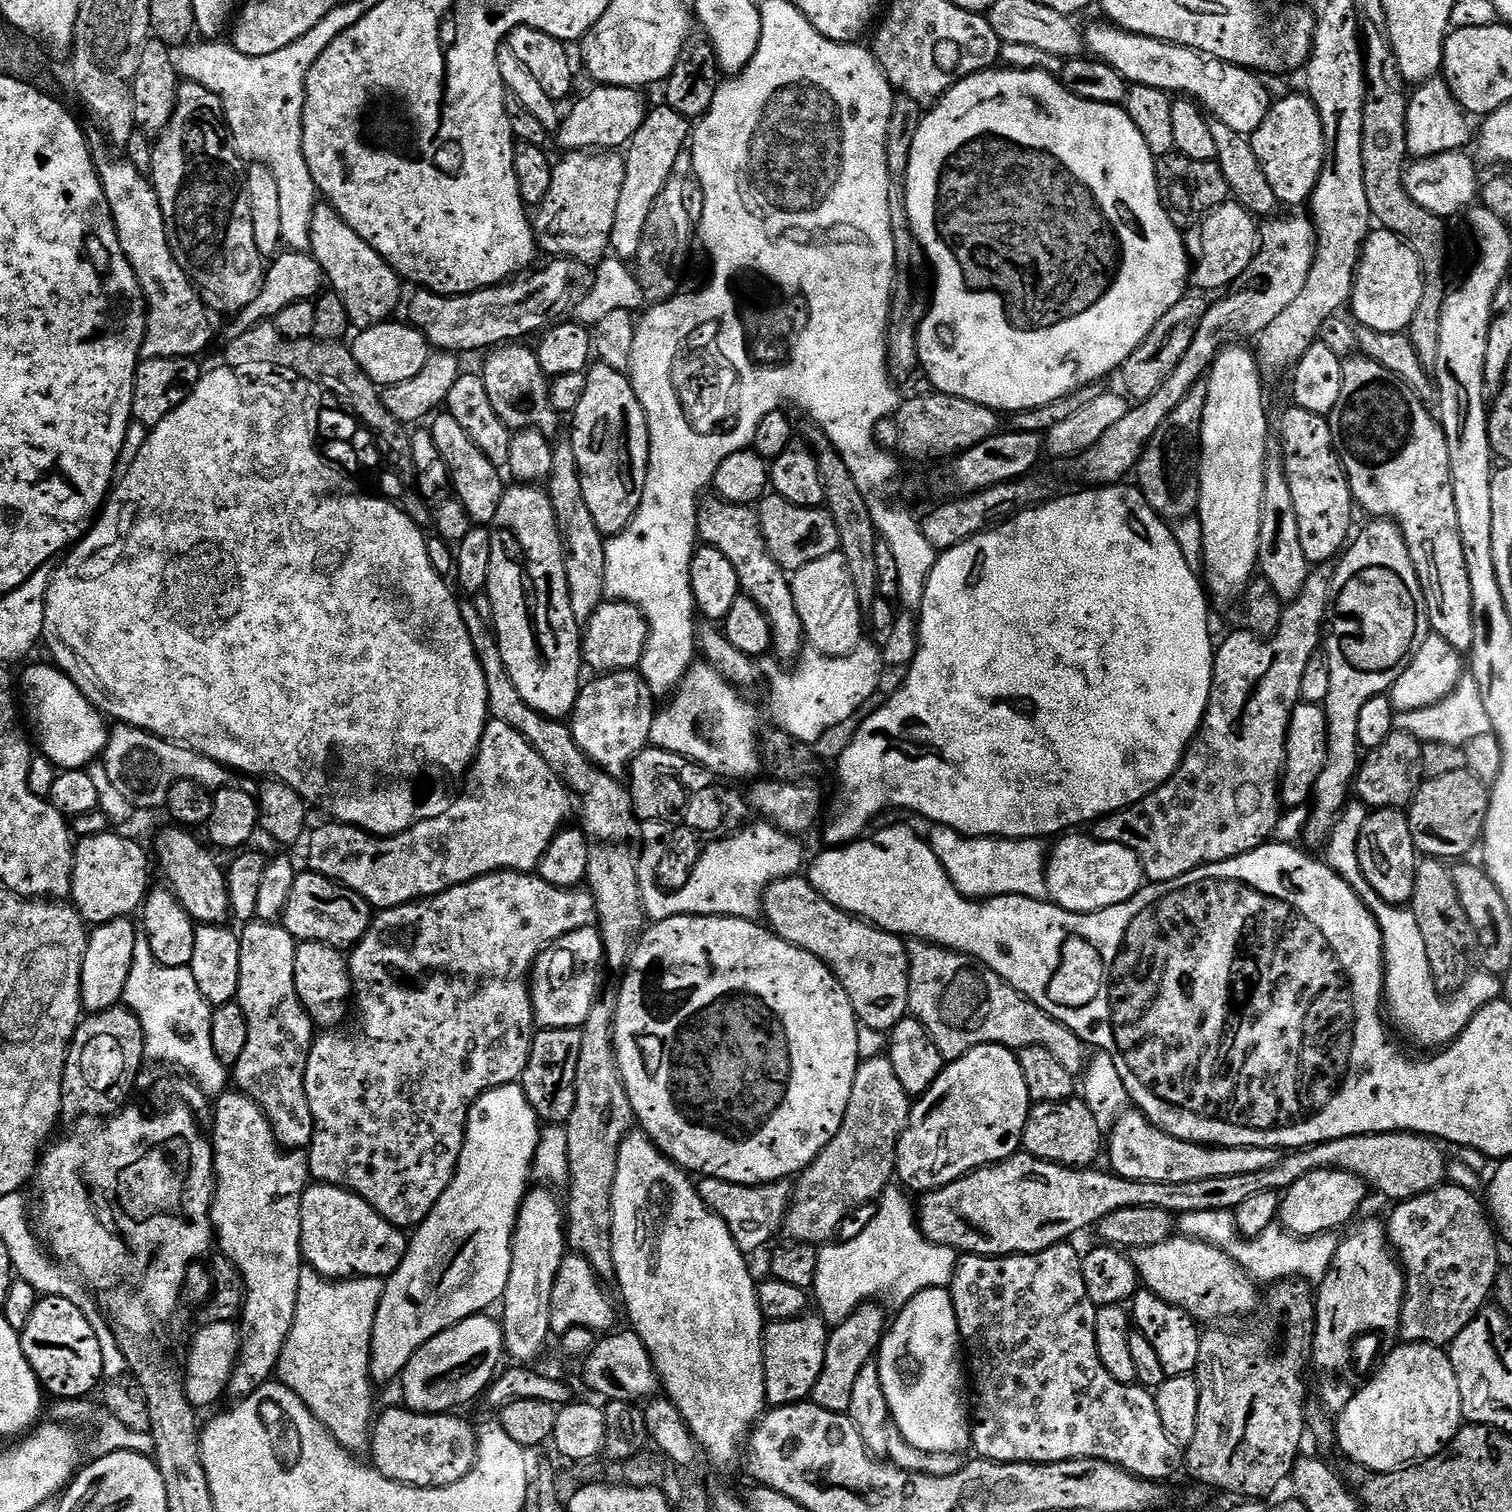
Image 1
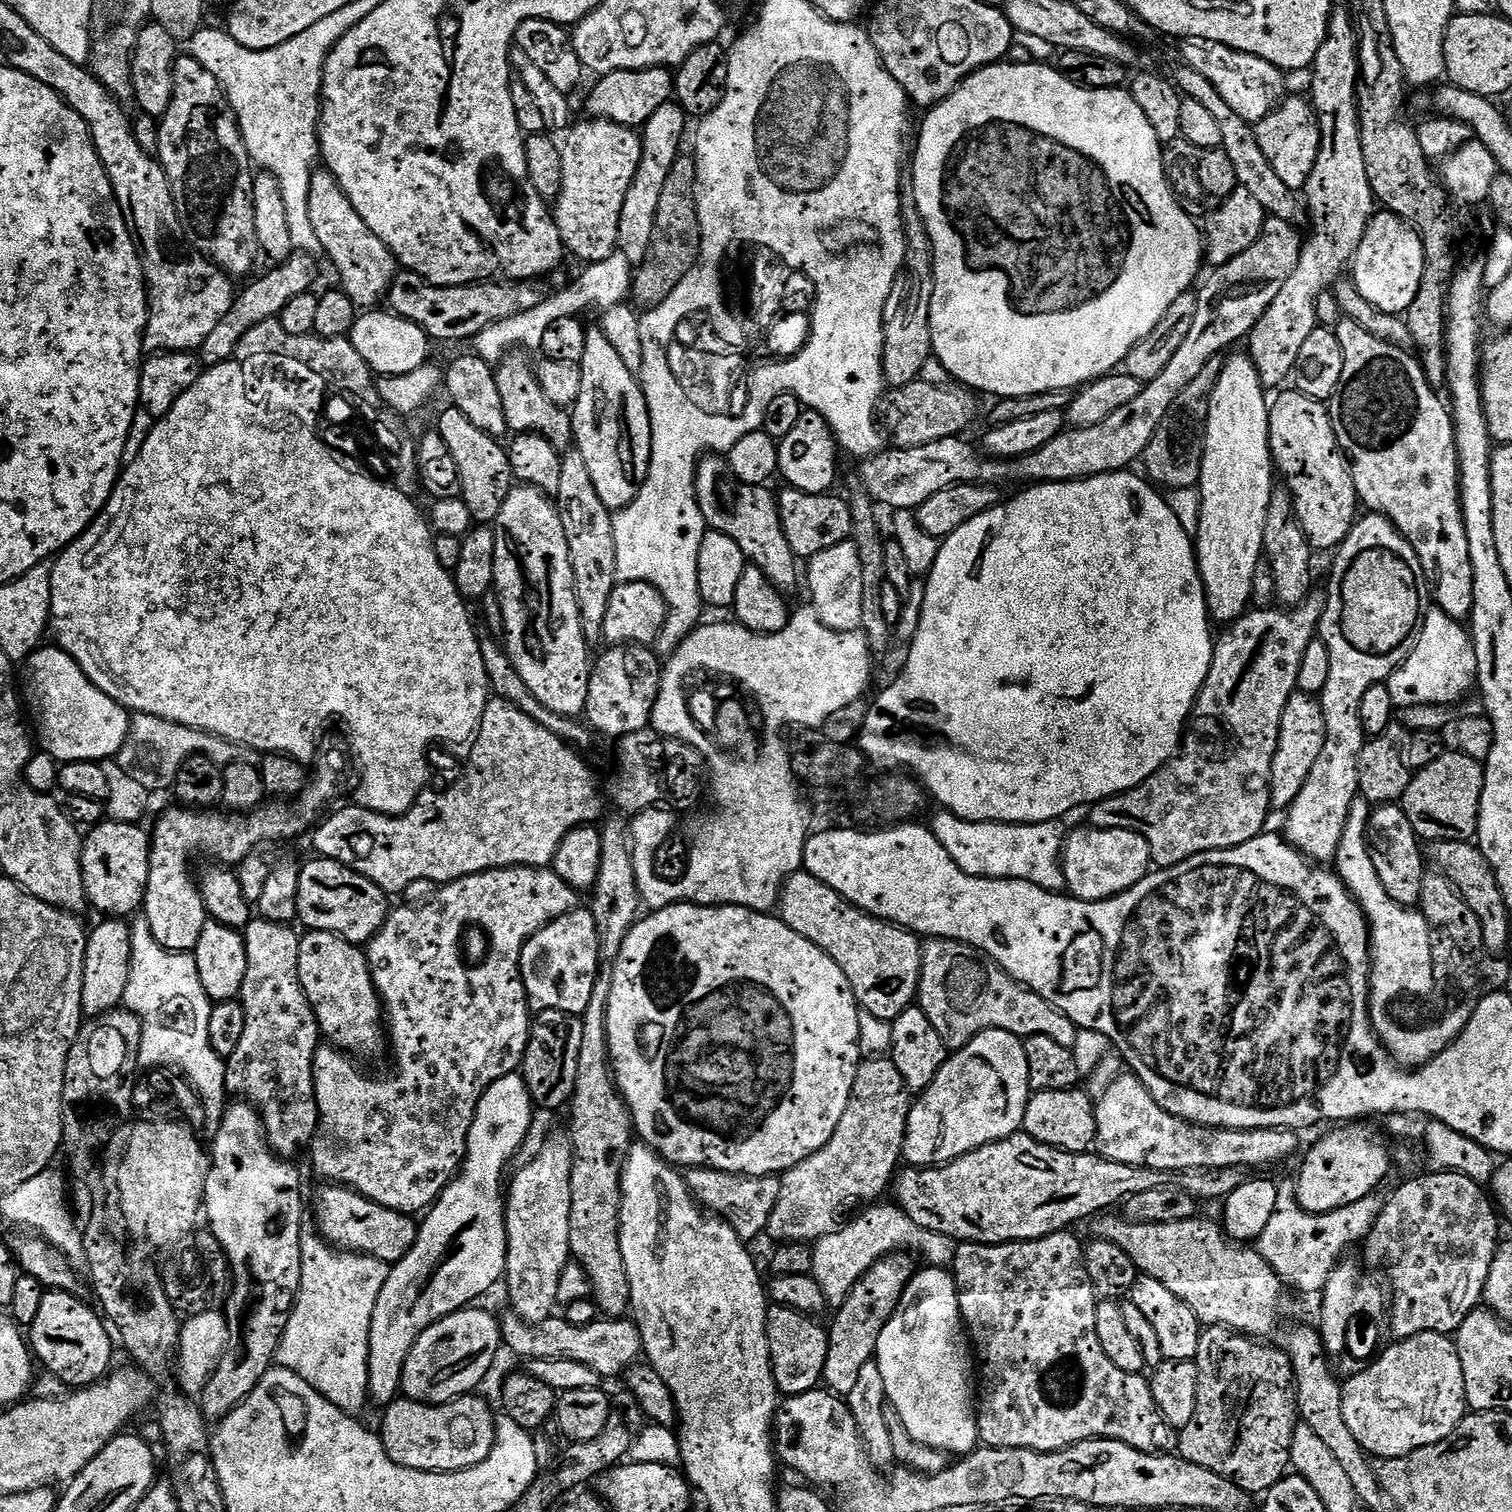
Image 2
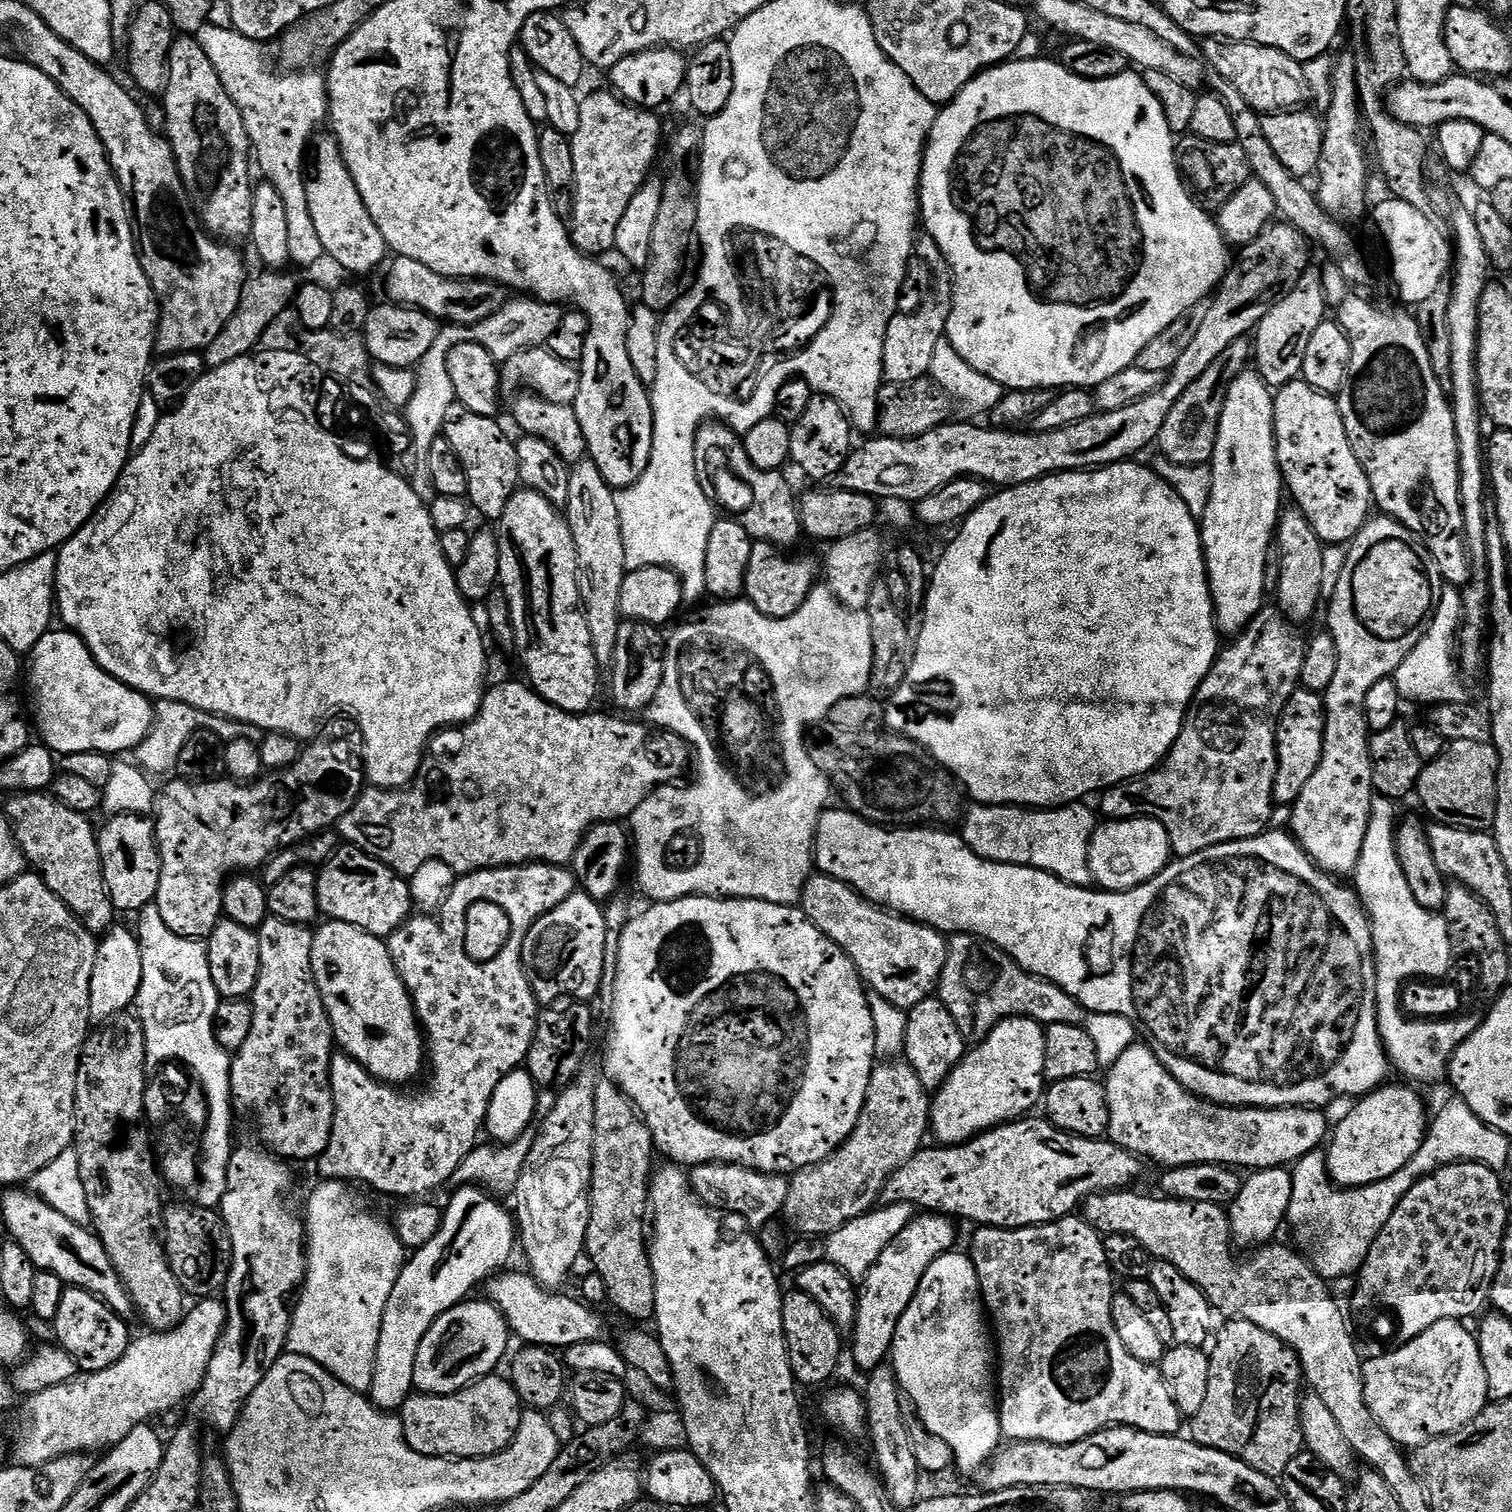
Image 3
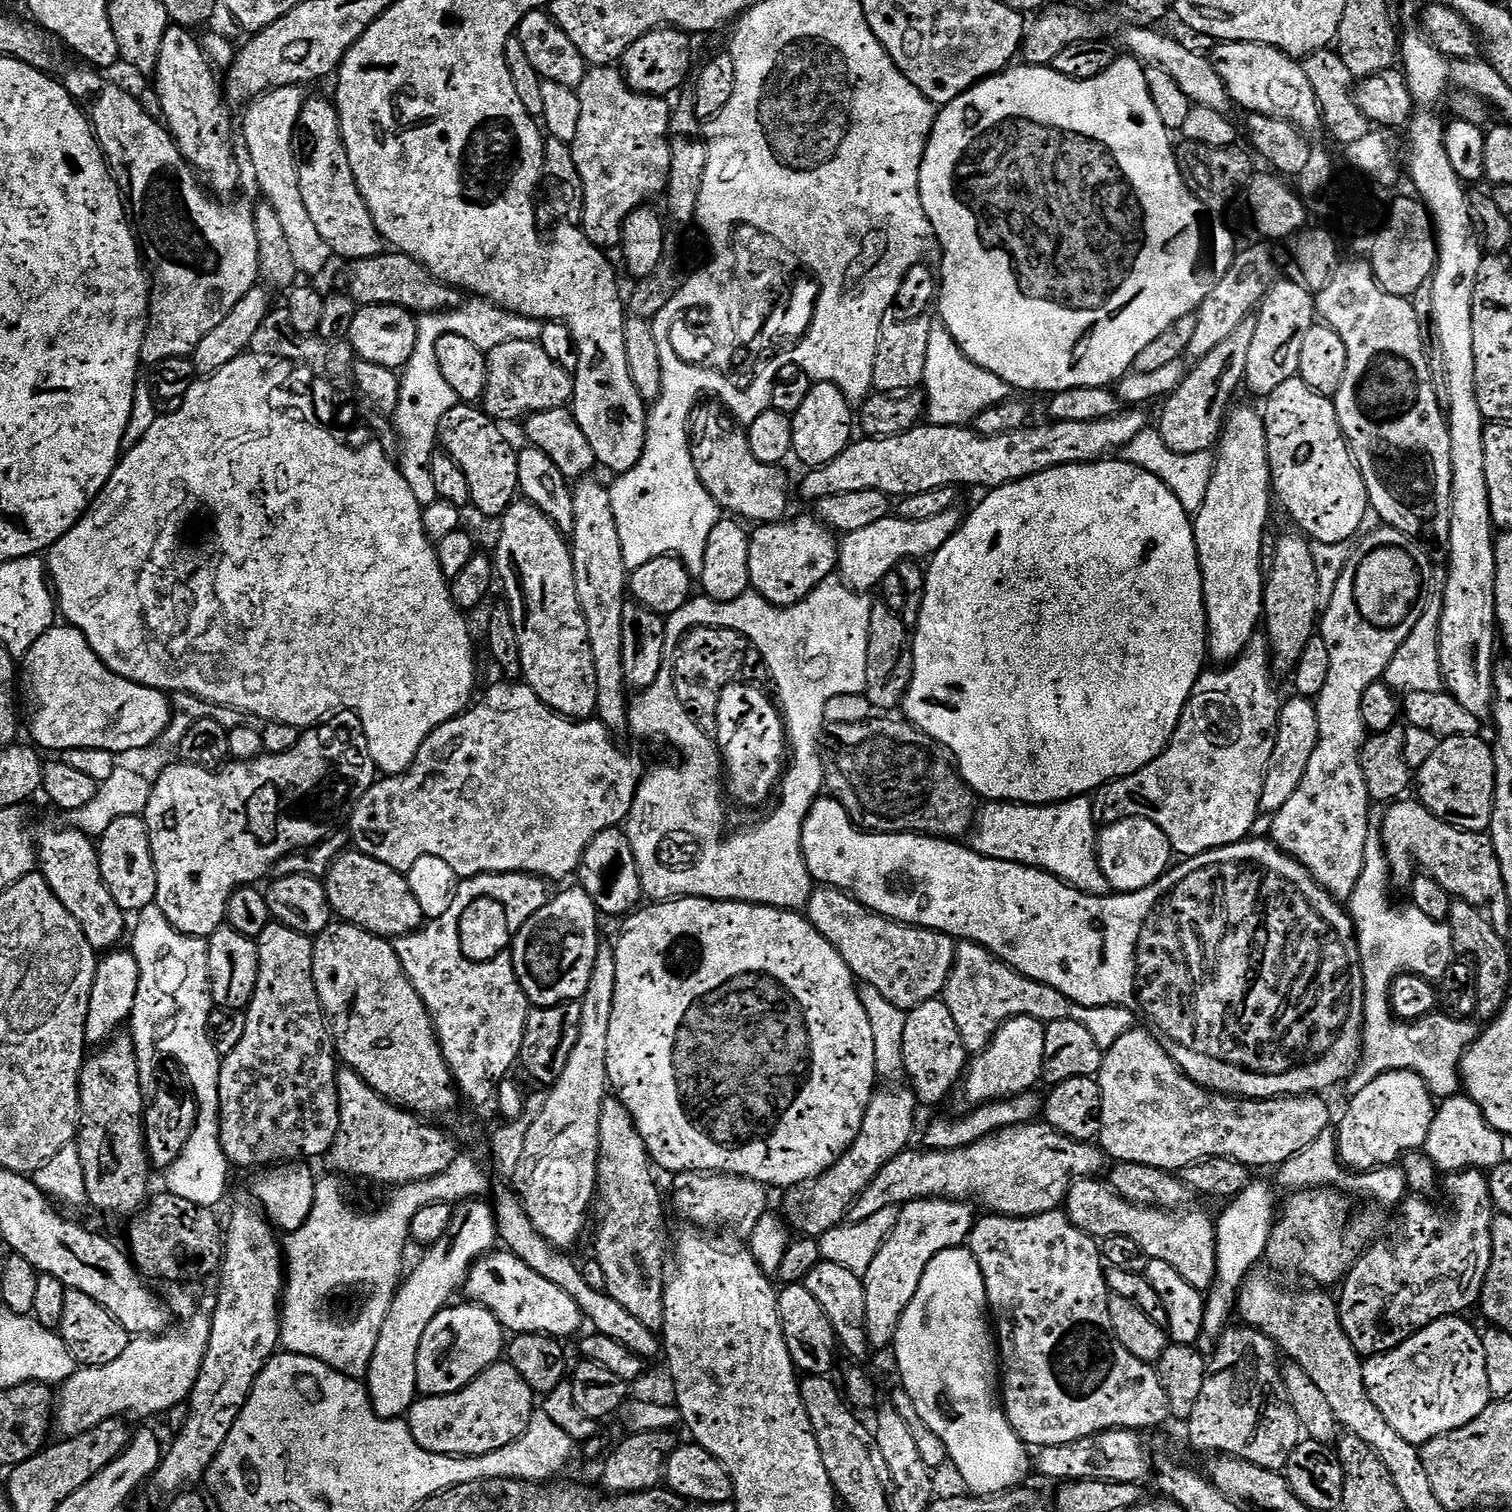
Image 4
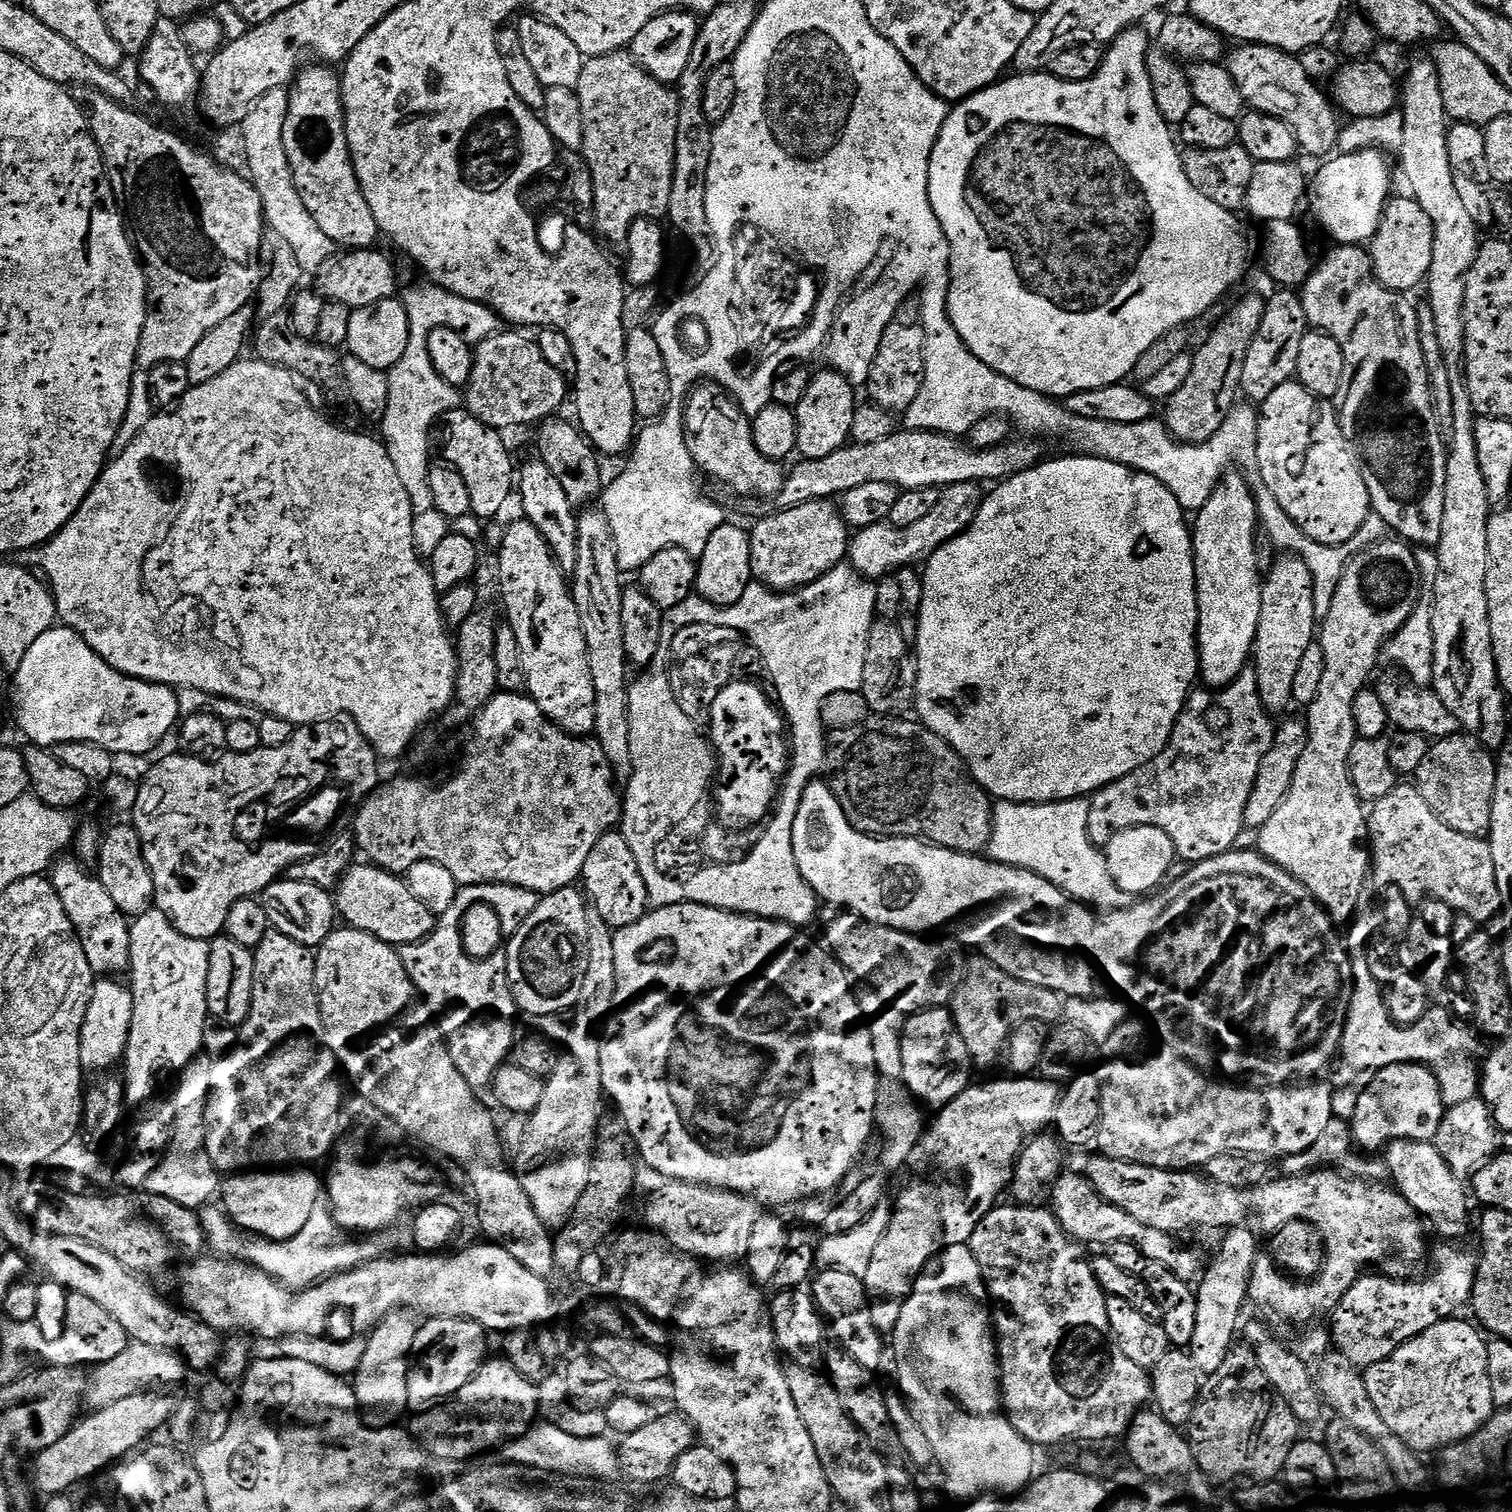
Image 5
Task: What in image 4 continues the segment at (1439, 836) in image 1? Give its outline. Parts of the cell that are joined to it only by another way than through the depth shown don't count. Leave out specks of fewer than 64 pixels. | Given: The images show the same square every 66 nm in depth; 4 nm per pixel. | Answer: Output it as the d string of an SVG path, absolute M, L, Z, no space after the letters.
M1477 734L1475 736L1456 736L1446 737L1441 739L1436 745L1437 748L1429 754L1424 760L1424 765L1420 768L1420 773L1417 771L1414 776L1414 788L1417 788L1418 799L1424 807L1429 808L1434 815L1442 822L1446 822L1450 826L1460 829L1461 832L1483 832L1487 833L1492 826L1492 815L1494 814L1494 802L1496 801L1496 754L1491 743L1488 744L1483 740L1483 735Z

